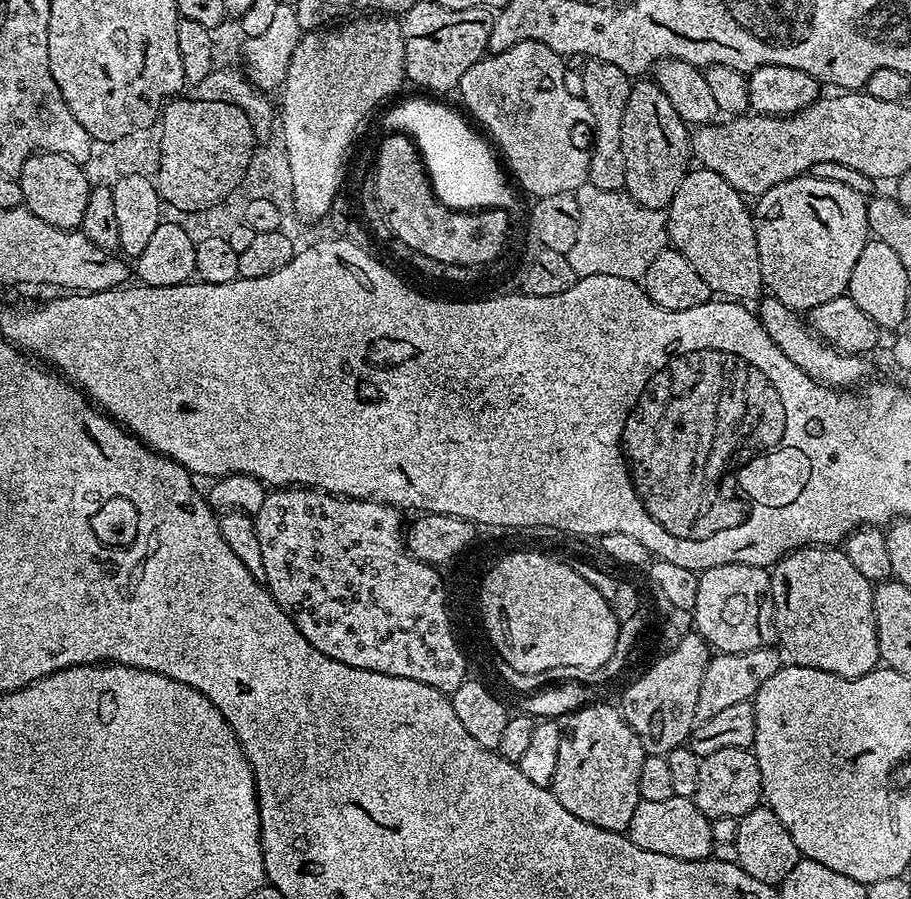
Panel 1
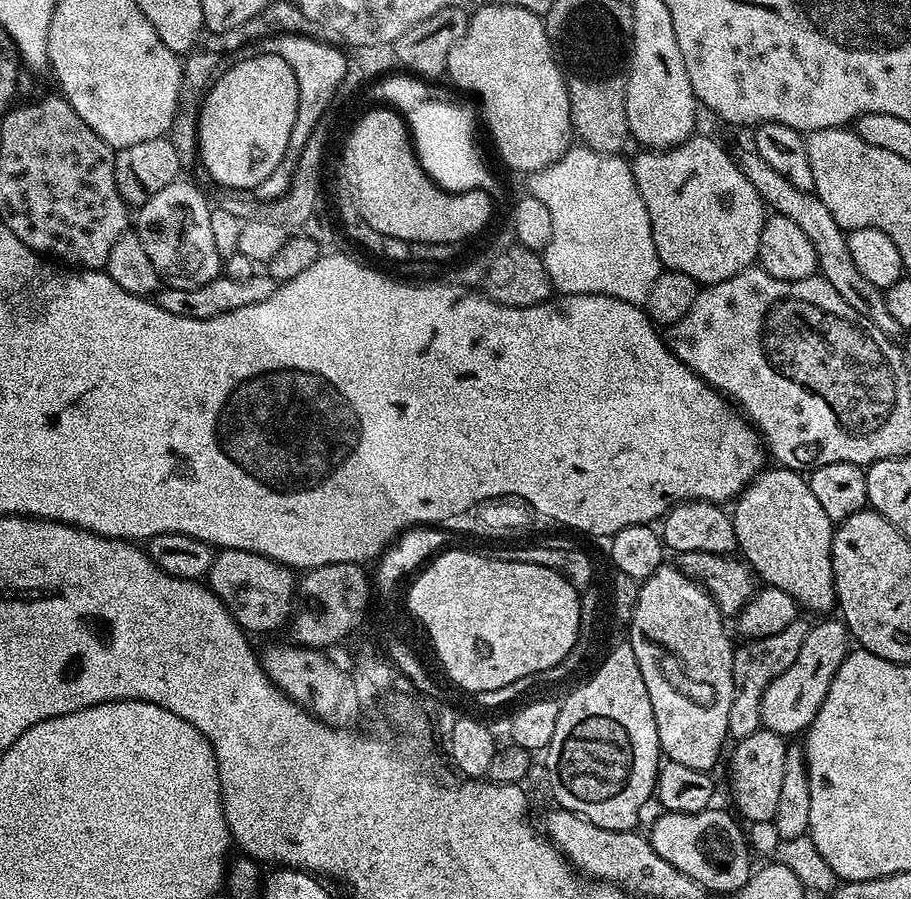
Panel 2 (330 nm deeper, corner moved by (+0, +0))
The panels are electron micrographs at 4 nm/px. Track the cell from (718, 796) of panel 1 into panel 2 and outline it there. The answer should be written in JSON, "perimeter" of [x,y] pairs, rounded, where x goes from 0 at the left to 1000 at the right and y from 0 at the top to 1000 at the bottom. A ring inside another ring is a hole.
{"perimeter":[[[835,809],[833,814],[823,816],[823,821],[807,824],[808,833],[804,836],[804,846],[799,850],[799,877],[804,880],[804,890],[812,901],[811,907],[821,914],[841,914],[850,910],[850,901],[854,901],[854,887],[858,880],[858,861],[863,858],[863,834],[865,828],[862,820],[845,811]]]}

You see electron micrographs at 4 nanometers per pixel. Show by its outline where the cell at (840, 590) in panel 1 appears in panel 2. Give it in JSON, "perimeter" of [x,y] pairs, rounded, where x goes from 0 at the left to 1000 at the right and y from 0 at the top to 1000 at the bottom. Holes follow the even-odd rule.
{"perimeter":[[[843,518],[839,524],[808,553],[806,564],[802,566],[801,573],[804,576],[804,584],[806,585],[806,594],[808,595],[808,607],[811,617],[816,620],[822,632],[840,651],[853,654],[854,656],[863,656],[863,661],[867,661],[874,666],[874,671],[878,673],[879,677],[891,681],[905,681],[900,683],[909,683],[914,680],[918,672],[918,648],[915,647],[915,634],[913,633],[913,594],[915,591],[915,580],[907,572],[907,567],[902,567],[902,562],[898,560],[898,554],[894,554],[894,545],[889,545],[886,533],[877,524],[859,518]]]}

